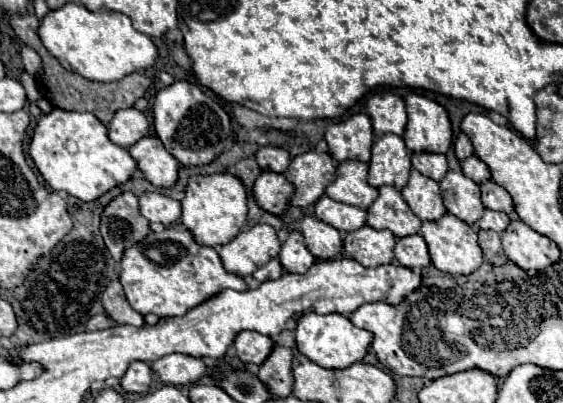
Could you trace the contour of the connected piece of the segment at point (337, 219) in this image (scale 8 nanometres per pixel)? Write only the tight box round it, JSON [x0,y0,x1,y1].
[315,196,367,232]

